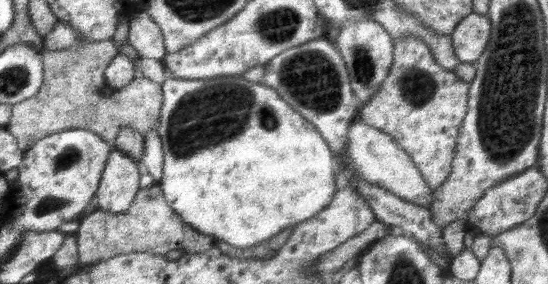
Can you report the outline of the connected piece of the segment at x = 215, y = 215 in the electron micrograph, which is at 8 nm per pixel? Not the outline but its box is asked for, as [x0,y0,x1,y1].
[157,74,338,247]

